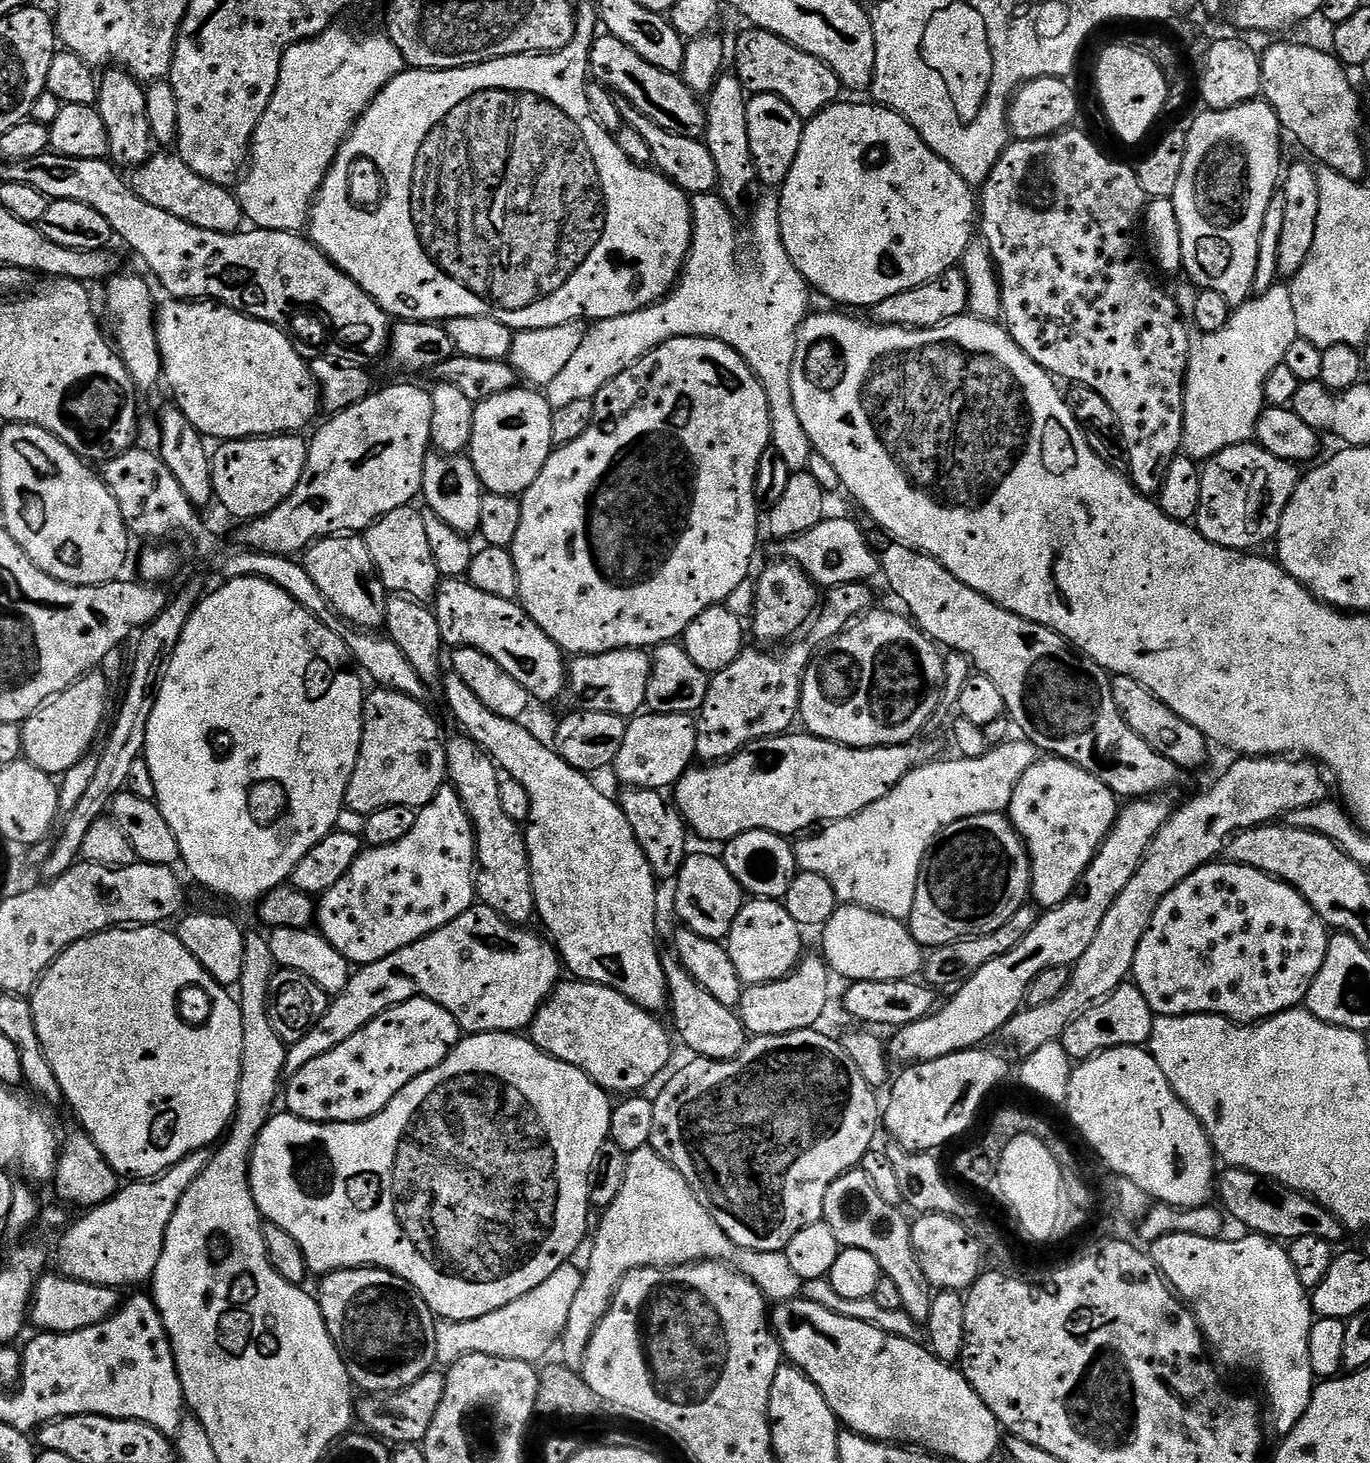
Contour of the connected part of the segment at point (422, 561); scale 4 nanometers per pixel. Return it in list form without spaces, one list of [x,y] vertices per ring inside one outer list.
[[[416,506],[390,510],[390,514],[380,517],[376,523],[371,524],[363,533],[366,546],[370,550],[370,558],[376,567],[385,589],[389,593],[407,596],[409,600],[428,602],[436,595],[436,589],[440,587],[442,579],[438,566],[434,566],[434,554],[430,550],[430,542],[426,542],[426,525],[420,517],[421,509]]]

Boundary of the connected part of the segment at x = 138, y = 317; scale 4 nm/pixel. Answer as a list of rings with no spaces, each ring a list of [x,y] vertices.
[[[117,274],[107,281],[106,287],[108,287],[108,308],[112,311],[112,316],[116,319],[116,340],[114,336],[114,344],[120,353],[120,357],[124,359],[124,365],[128,368],[128,372],[132,375],[132,380],[136,384],[137,389],[141,393],[148,392],[156,383],[161,383],[162,380],[162,365],[160,362],[160,346],[158,344],[158,338],[156,337],[156,313],[158,311],[157,301],[152,301],[152,292],[148,289],[148,284],[140,276],[124,276],[125,274]]]

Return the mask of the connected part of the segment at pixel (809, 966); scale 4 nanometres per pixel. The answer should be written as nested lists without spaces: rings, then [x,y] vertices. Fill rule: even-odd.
[[[805,955],[789,976],[771,980],[769,984],[745,987],[738,1005],[745,1032],[752,1036],[773,1036],[800,1032],[804,1028],[815,1029],[820,1015],[828,1008],[828,976],[830,969],[819,955]]]

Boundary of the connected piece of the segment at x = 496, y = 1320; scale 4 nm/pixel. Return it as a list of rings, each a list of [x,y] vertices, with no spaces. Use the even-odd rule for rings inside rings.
[[[569,1262],[558,1266],[558,1270],[554,1270],[554,1274],[550,1274],[542,1286],[534,1286],[530,1294],[522,1294],[522,1298],[514,1298],[514,1302],[498,1310],[490,1310],[490,1314],[482,1314],[482,1318],[437,1319],[434,1330],[437,1365],[450,1366],[466,1354],[490,1354],[494,1358],[524,1360],[527,1364],[540,1362],[563,1337],[583,1277],[581,1265]]]

